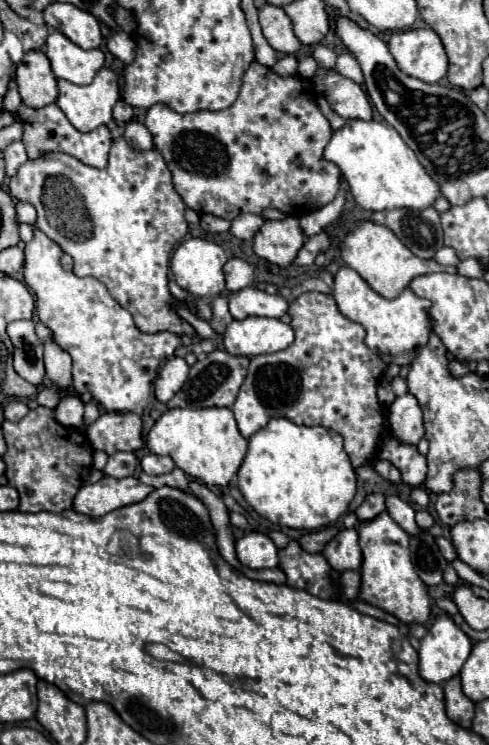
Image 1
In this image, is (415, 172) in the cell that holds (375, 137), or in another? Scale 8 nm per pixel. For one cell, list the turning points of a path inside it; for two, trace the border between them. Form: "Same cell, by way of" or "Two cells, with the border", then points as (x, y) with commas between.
Same cell, by way of (376, 137), (390, 164)

